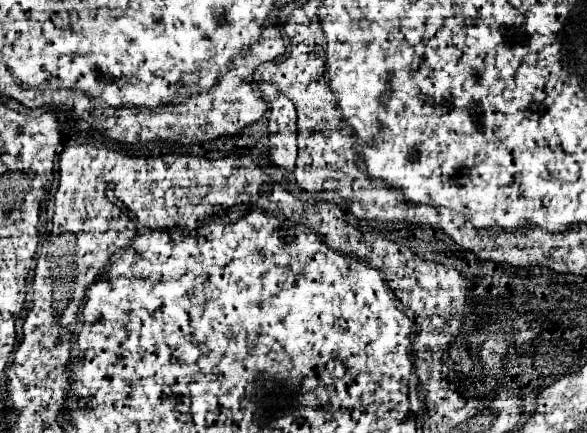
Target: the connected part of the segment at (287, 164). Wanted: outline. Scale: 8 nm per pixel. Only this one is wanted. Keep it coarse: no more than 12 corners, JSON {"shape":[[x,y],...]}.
{"shape":[[277,88],[259,89],[270,102],[269,158],[294,170],[296,108]]}

